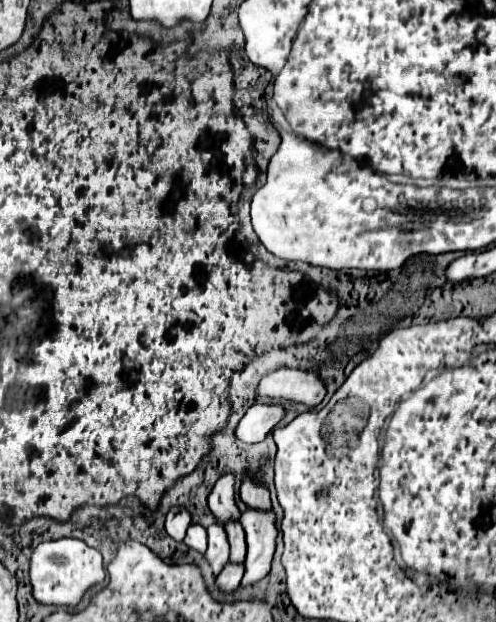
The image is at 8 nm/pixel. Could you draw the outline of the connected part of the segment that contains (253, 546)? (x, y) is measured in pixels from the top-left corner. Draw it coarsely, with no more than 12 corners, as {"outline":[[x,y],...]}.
{"outline":[[245,510],[241,586],[263,580],[275,552],[275,514]]}

